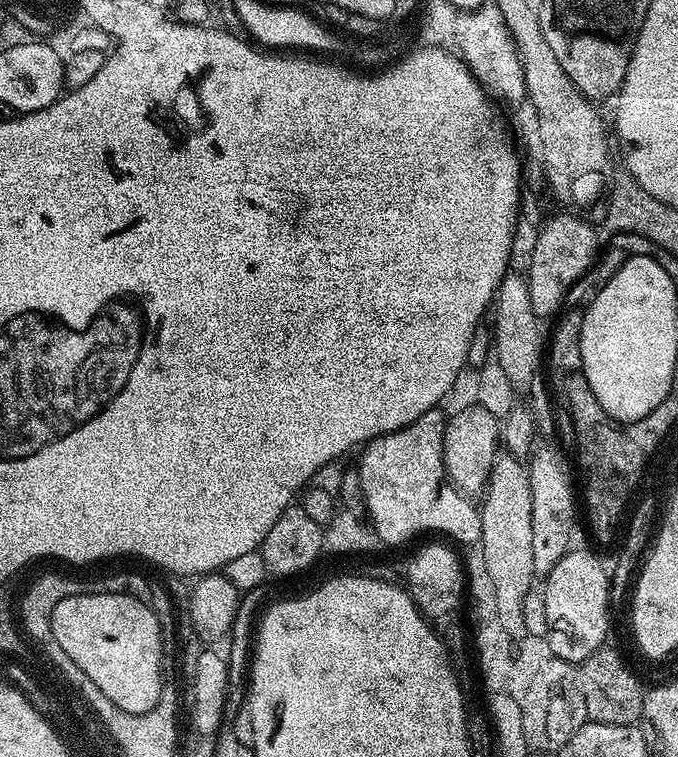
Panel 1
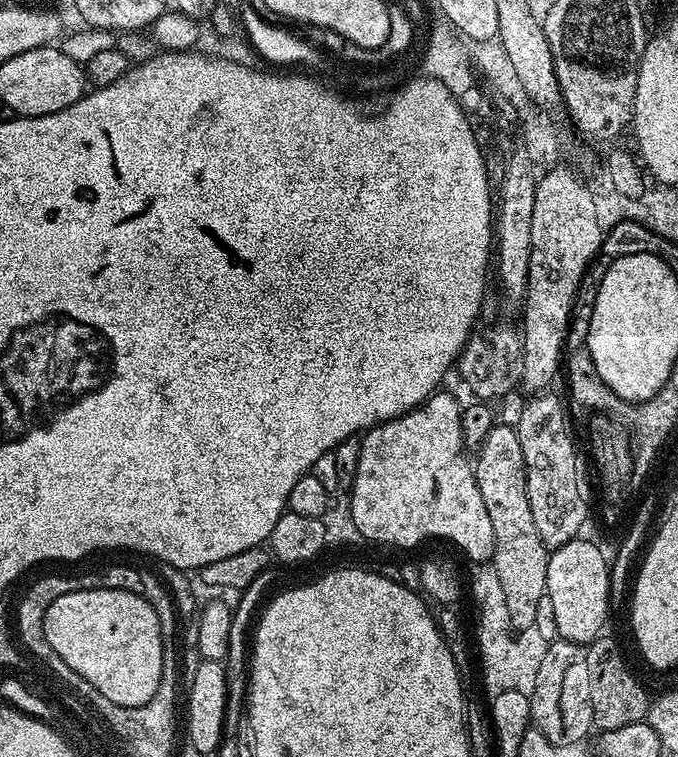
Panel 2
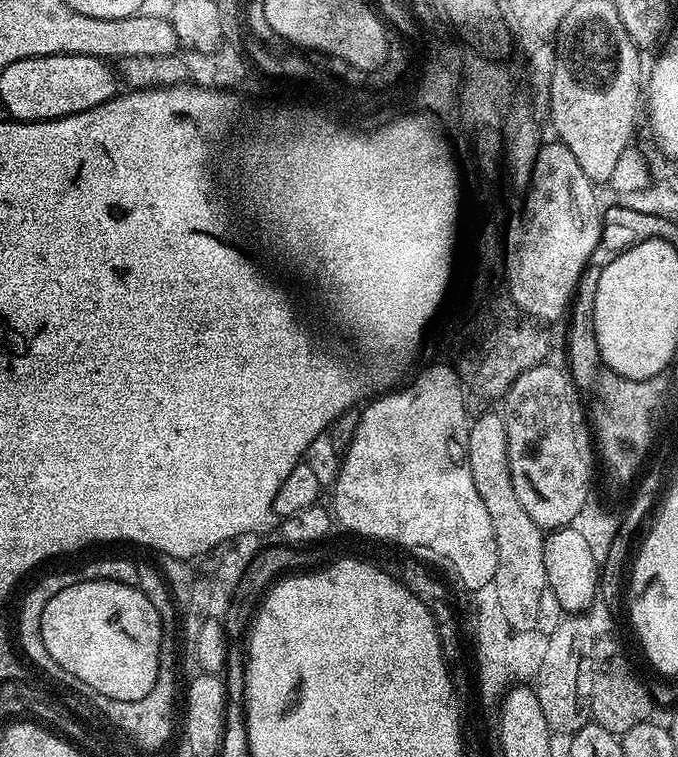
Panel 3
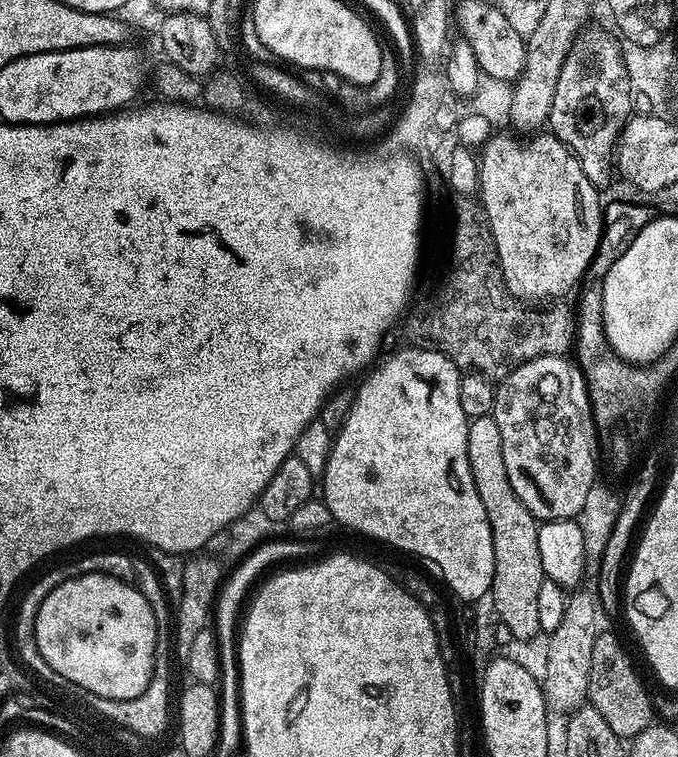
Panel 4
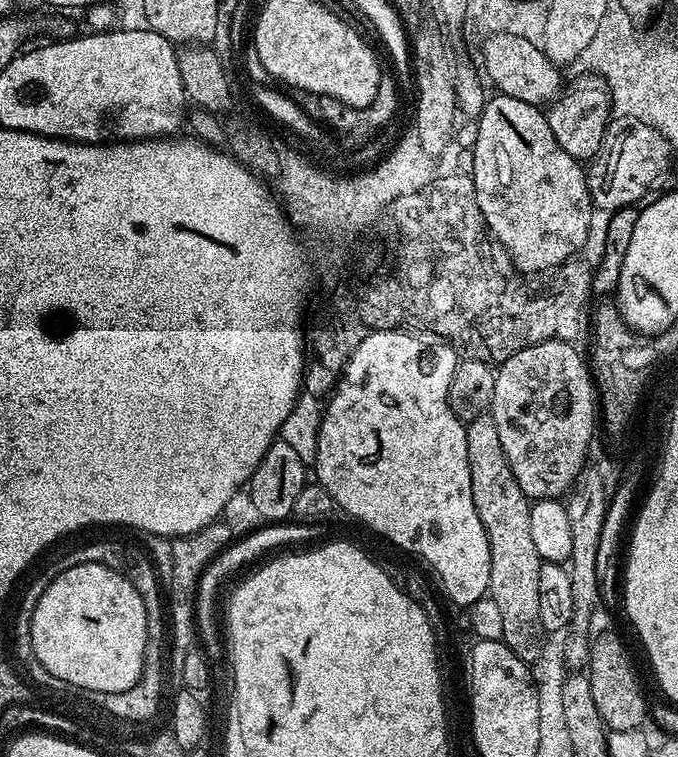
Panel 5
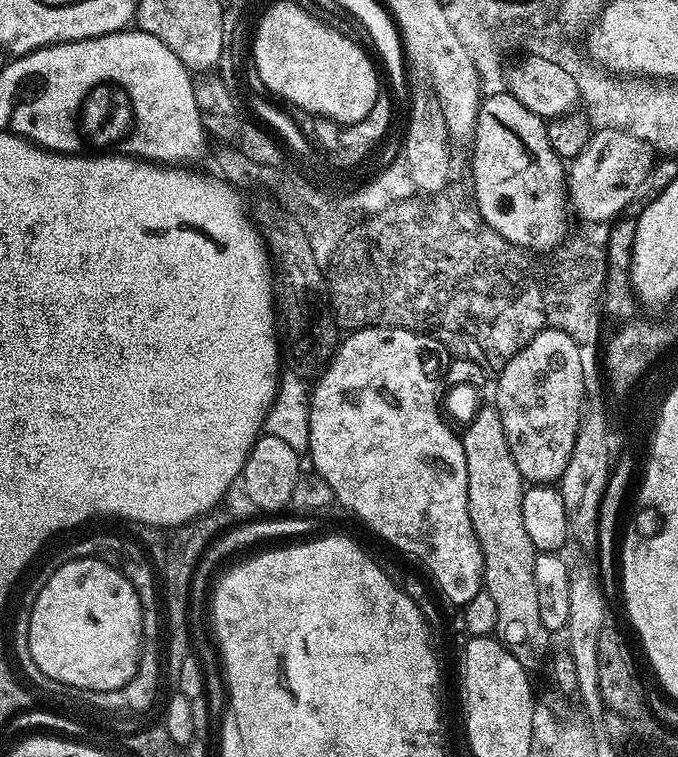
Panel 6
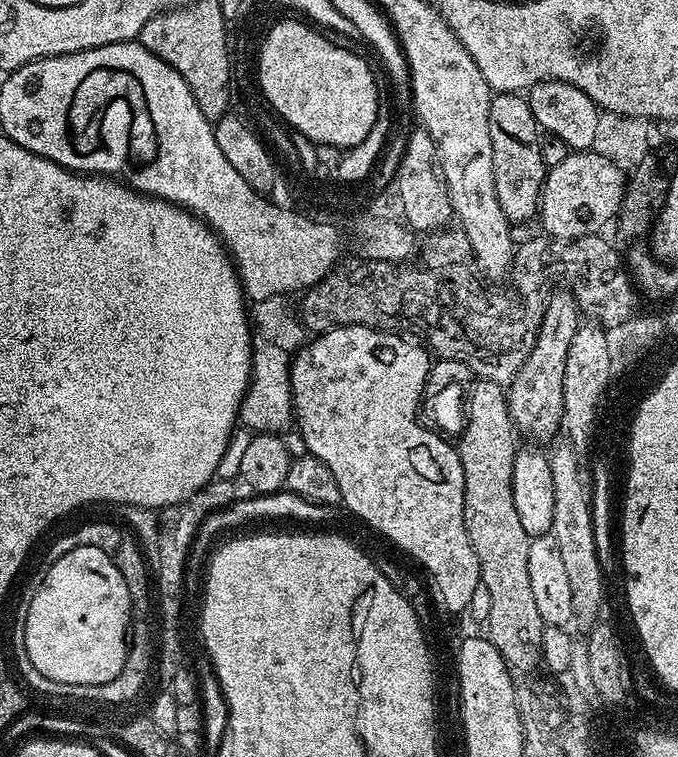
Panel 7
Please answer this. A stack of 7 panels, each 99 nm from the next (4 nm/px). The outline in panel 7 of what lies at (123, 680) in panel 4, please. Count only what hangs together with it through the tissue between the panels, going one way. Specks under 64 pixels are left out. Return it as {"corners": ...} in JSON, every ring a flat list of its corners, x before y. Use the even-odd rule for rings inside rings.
{"corners":[[78,546,74,550,70,550,66,554,62,554,62,558,58,558,58,562,51,566,47,571,46,578,42,581,42,586,35,591,34,598,30,601,29,610,25,616,25,646,26,654,30,656,35,669,39,673,48,676,56,683,72,683,72,684,104,684,110,682,111,679,117,678,119,671,126,662,126,656,129,646,130,621,132,619,132,599,130,598,130,590,127,588,126,578,119,572,115,559,109,553,98,550,98,546]]}

